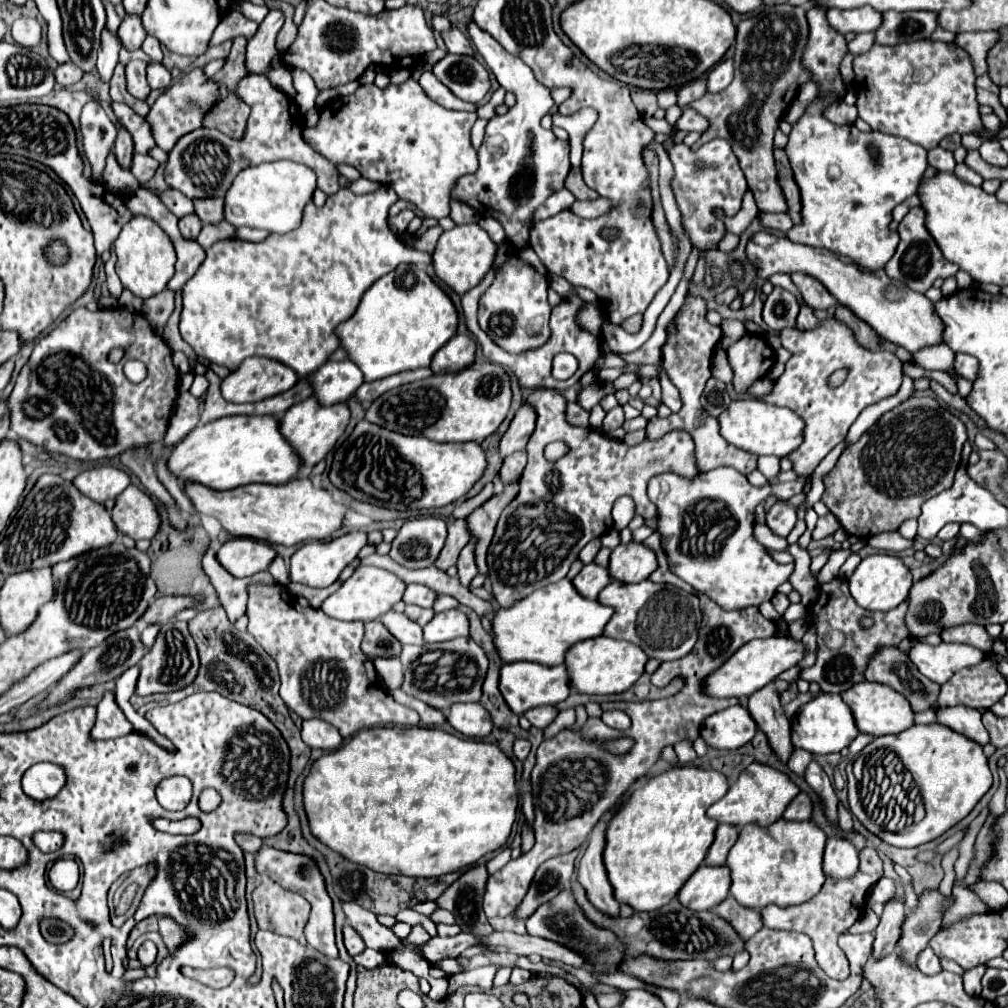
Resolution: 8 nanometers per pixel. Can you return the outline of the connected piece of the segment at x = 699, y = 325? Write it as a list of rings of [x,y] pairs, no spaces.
[[[689,295],[679,317],[677,317],[677,333],[673,337],[667,337],[665,345],[661,347],[663,367],[667,369],[667,375],[671,377],[673,385],[681,391],[682,408],[681,411],[667,418],[655,416],[650,419],[646,426],[646,436],[647,439],[655,441],[655,439],[663,437],[669,429],[687,429],[695,441],[695,461],[699,465],[699,473],[707,473],[717,467],[733,467],[739,473],[749,475],[757,467],[757,457],[727,443],[719,433],[717,419],[711,417],[709,413],[705,413],[705,409],[701,407],[701,393],[705,389],[707,379],[711,377],[711,369],[709,369],[711,353],[721,339],[721,327],[707,323],[705,313],[707,313],[705,301]]]

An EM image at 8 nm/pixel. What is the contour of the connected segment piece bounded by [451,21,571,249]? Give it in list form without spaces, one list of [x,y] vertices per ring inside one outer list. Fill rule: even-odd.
[[[473,21],[469,23],[469,35],[499,85],[511,91],[517,103],[503,117],[489,119],[485,139],[479,149],[479,169],[473,175],[461,177],[451,197],[471,205],[481,217],[495,217],[501,221],[507,231],[507,239],[515,247],[523,249],[529,243],[533,211],[543,205],[549,195],[563,189],[565,177],[571,169],[569,143],[559,141],[551,131],[545,131],[539,125],[541,117],[549,113],[555,103],[549,89],[535,79],[533,71],[519,61],[519,57],[511,57],[489,33],[483,33],[477,25],[473,25]]]

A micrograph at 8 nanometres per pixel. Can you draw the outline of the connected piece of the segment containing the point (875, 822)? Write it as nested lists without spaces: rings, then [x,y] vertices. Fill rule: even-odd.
[[[929,723],[929,725],[913,725],[911,729],[899,733],[899,735],[883,735],[877,737],[873,743],[869,743],[861,753],[871,755],[876,749],[886,749],[897,754],[905,769],[911,773],[913,780],[919,788],[922,804],[927,805],[927,817],[913,824],[907,829],[907,833],[893,833],[887,823],[881,821],[881,809],[869,809],[869,787],[860,787],[859,782],[853,777],[852,763],[846,766],[846,785],[848,790],[849,810],[871,833],[881,837],[885,843],[895,847],[919,847],[923,843],[929,843],[943,835],[947,829],[951,829],[955,823],[959,823],[963,817],[969,815],[969,811],[977,805],[977,801],[989,791],[993,783],[991,769],[987,765],[987,757],[979,743],[967,739],[965,735],[959,735],[957,731],[941,725],[941,723]]]

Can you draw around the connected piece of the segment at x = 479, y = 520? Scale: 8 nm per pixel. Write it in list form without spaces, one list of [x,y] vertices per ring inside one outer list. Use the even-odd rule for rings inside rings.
[[[511,485],[507,487],[501,495],[493,495],[487,503],[483,503],[479,509],[475,509],[467,519],[467,529],[469,529],[469,535],[477,539],[475,543],[475,561],[477,561],[477,567],[479,567],[479,573],[485,573],[487,575],[487,563],[485,563],[485,557],[487,557],[487,547],[493,539],[493,533],[495,533],[495,525],[497,525],[497,519],[501,515],[501,511],[509,505],[509,501],[515,499],[519,491],[519,485]]]

